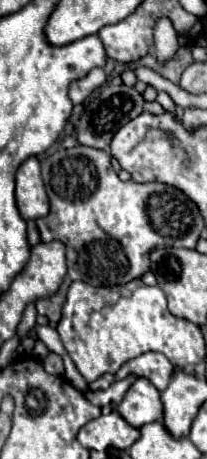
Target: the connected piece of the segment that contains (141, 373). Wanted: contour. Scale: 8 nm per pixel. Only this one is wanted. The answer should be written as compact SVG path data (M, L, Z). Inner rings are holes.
M143 353L135 359L129 359L119 371L117 379L125 379L129 373L137 377L147 377L151 383L163 393L163 389L169 385L171 375L173 375L173 365L163 353Z

